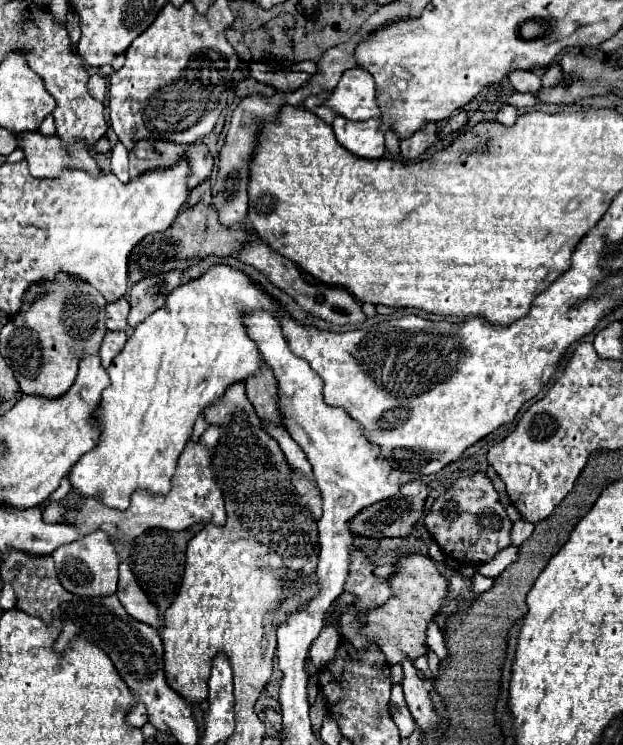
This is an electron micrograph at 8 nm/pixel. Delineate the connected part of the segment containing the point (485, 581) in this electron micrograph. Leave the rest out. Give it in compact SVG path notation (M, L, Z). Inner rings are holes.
M475 574L473 578L471 578L471 590L475 592L475 594L481 594L481 592L485 592L485 590L489 590L491 586L493 586L493 580L491 578L485 578L485 576L481 576L481 574Z

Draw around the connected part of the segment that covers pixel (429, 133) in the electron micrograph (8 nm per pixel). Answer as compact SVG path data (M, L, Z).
M433 122L423 124L423 128L419 128L417 132L413 132L409 138L401 140L401 154L407 160L415 160L419 158L433 142L437 140L437 126Z

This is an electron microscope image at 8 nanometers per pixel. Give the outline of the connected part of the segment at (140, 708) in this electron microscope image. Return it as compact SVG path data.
M135 704L135 706L129 710L129 714L125 716L125 720L127 720L129 726L141 728L141 726L147 722L147 710L145 710L145 706L143 706L143 704Z

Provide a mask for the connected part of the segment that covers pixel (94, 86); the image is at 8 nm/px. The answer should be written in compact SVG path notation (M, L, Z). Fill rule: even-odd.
M93 74L91 78L89 78L89 94L95 98L95 100L99 100L99 102L103 102L105 100L105 94L107 94L107 80L103 78L103 76L99 76L99 74Z

